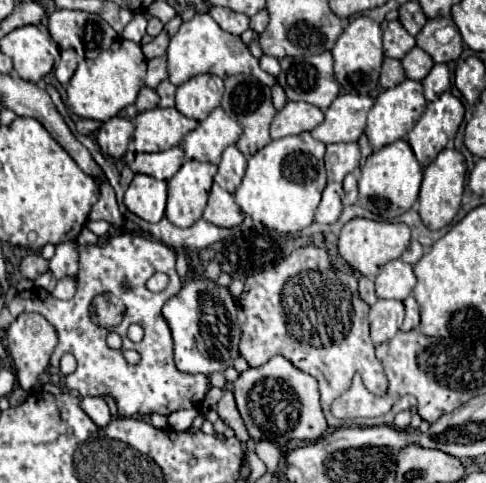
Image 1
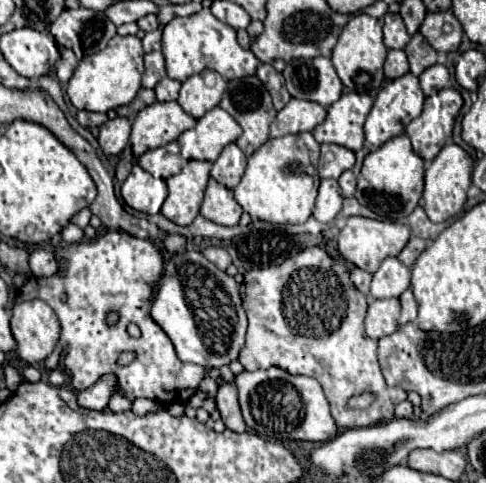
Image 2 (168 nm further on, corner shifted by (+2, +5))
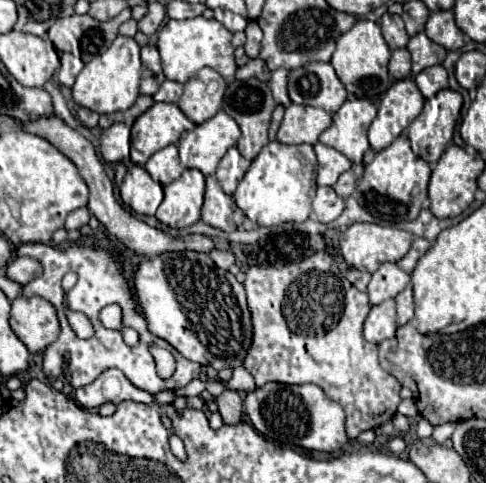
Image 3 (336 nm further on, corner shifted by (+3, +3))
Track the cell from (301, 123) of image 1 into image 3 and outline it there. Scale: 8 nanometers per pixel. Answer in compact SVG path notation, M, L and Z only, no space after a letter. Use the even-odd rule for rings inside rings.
M292 103L282 119L282 125L276 133L280 143L298 145L298 143L318 143L318 135L328 129L332 123L332 115L324 109L310 107L310 105L296 105Z

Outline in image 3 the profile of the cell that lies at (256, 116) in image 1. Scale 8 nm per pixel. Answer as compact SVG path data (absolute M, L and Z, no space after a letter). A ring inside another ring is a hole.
M254 77L248 79L248 81L234 81L226 89L226 95L224 95L224 101L222 101L222 109L240 125L242 137L238 139L238 149L250 161L270 141L268 139L268 129L270 129L270 117L272 117L274 107L276 107L276 101L272 97L270 87L266 83L254 79Z

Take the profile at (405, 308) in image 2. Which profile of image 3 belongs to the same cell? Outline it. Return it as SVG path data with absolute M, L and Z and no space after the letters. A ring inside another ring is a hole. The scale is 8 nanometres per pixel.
M408 285L408 287L396 297L396 309L398 309L398 325L406 325L406 323L414 317L412 285Z

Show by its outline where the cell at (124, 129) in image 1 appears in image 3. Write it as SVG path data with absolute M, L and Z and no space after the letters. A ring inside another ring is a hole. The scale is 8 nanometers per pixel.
M114 123L100 135L100 151L104 161L118 163L128 157L130 151L130 127L124 123Z

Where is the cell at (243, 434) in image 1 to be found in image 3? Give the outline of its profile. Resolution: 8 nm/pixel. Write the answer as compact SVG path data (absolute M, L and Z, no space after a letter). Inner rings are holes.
M226 389L220 397L216 397L218 411L226 425L238 425L242 421L242 397L234 389Z

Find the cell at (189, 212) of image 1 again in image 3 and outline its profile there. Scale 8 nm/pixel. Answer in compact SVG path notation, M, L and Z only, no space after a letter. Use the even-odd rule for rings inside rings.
M186 169L180 179L164 187L164 201L156 211L156 219L168 227L190 227L200 219L204 199L204 173Z

